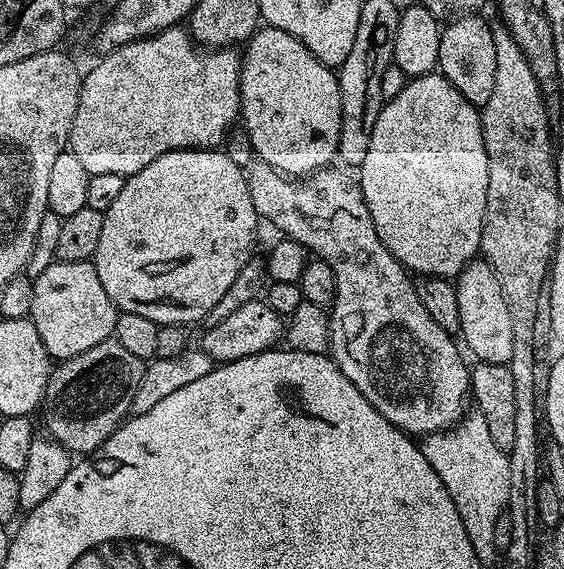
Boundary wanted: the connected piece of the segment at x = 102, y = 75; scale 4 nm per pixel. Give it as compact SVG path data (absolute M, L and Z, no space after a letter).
M178 26L104 53L81 82L79 106L69 135L75 158L87 166L90 176L119 174L128 178L168 152L224 145L241 114L241 56L233 52L229 46L202 46Z

